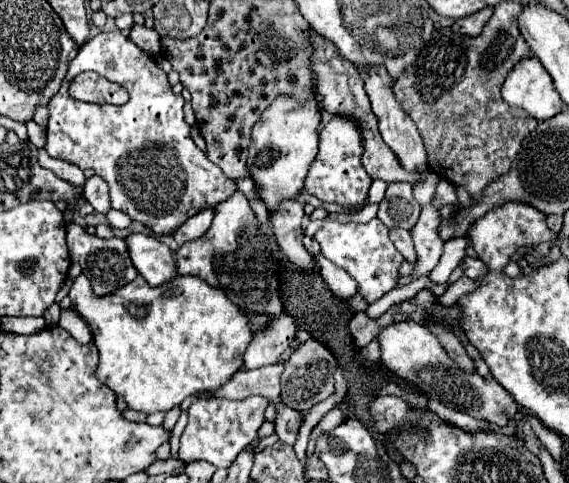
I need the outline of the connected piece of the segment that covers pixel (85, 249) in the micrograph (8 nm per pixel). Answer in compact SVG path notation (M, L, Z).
M69 223L67 225L67 245L69 245L71 261L75 261L75 263L81 265L83 275L91 281L93 293L99 295L99 297L121 289L123 285L127 285L129 281L133 281L137 277L137 269L135 269L135 265L133 265L133 261L129 257L125 239L121 239L121 237L99 239L97 235L87 233L81 225Z

